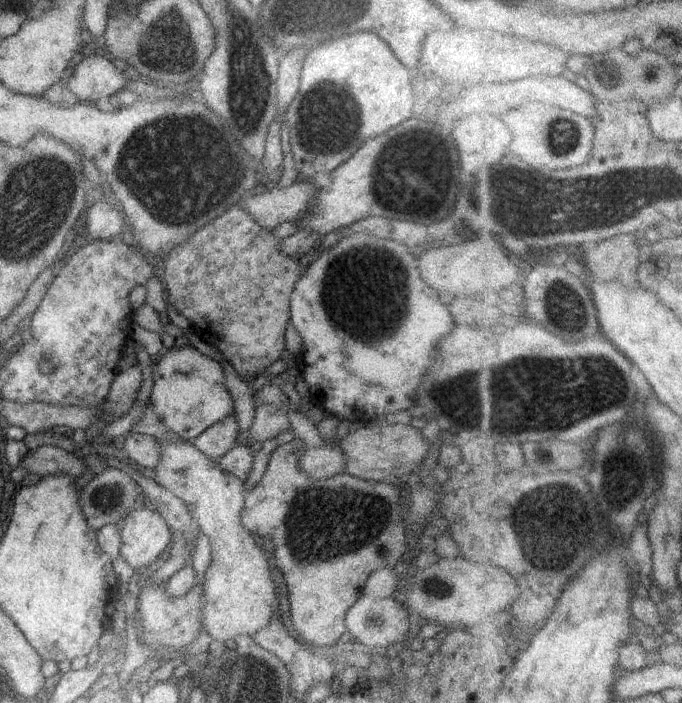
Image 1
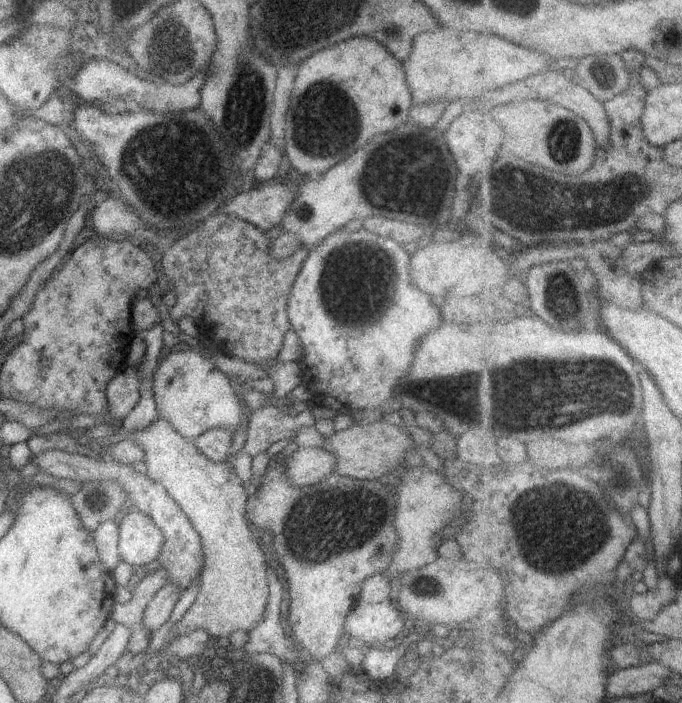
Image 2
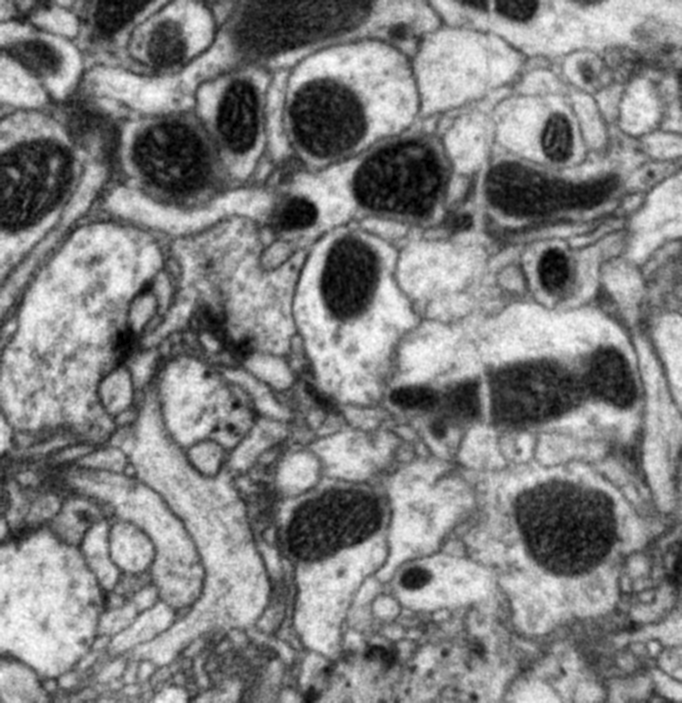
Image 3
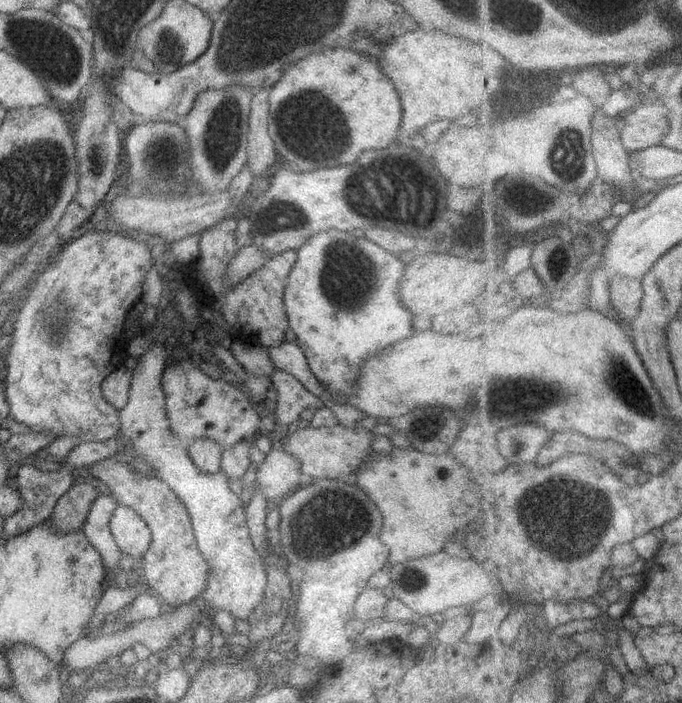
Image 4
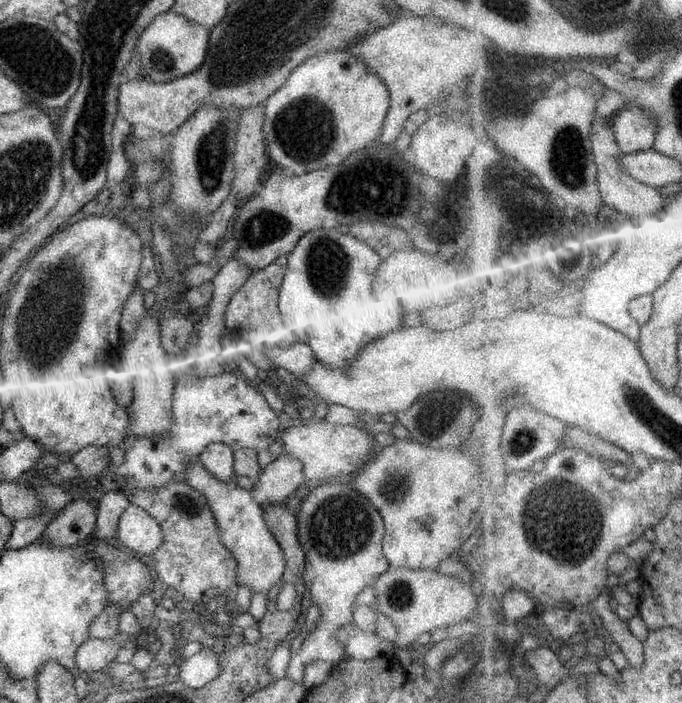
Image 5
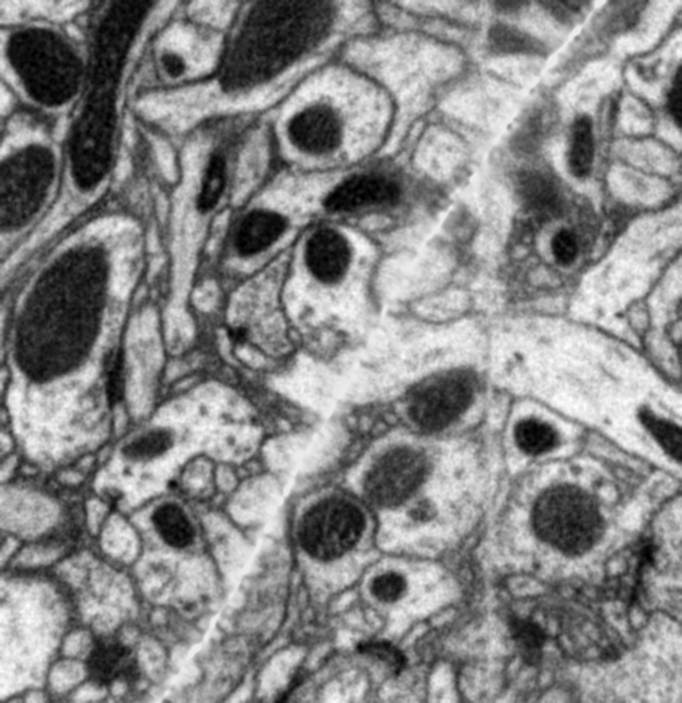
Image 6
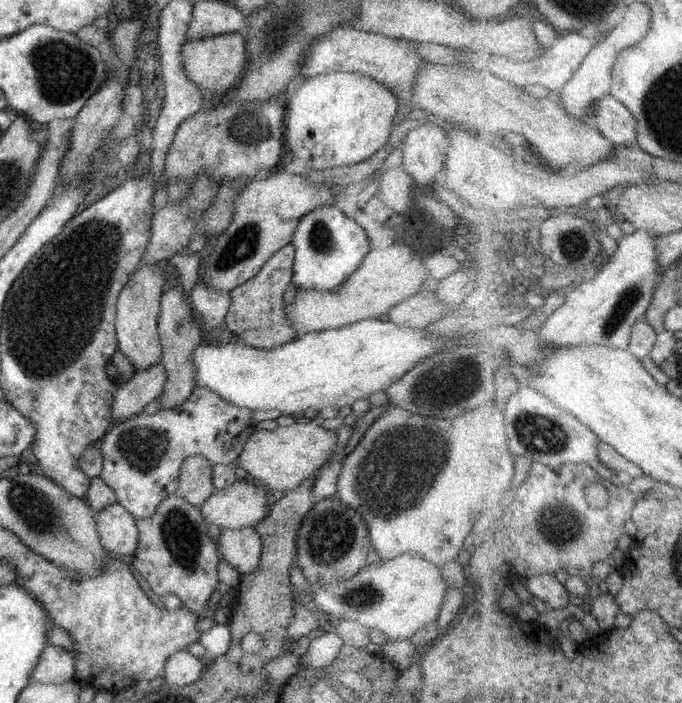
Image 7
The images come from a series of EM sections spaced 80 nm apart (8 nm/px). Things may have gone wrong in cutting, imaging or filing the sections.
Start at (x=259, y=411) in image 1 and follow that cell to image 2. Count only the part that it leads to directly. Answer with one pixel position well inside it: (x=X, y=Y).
(x=269, y=424)

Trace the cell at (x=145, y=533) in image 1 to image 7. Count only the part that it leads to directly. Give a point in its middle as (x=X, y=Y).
(x=118, y=530)

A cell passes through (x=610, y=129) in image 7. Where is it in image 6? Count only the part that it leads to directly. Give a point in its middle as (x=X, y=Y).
(x=636, y=119)

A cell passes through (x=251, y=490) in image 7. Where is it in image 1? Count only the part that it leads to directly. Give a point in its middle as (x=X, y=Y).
(x=322, y=462)

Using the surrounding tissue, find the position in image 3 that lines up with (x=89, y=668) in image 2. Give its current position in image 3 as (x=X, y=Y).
(x=85, y=679)

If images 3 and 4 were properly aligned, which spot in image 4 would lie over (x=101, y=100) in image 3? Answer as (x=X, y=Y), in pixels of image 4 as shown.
(x=105, y=98)

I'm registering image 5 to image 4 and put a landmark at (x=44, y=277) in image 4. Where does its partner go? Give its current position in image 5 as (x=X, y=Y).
(x=38, y=269)

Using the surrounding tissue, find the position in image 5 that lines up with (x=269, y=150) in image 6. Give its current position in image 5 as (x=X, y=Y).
(x=259, y=151)

